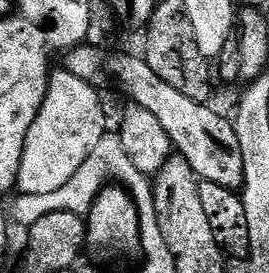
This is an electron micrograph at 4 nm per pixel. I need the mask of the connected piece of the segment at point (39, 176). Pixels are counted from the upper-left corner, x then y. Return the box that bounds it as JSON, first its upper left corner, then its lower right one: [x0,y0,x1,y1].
[18,70,108,194]

